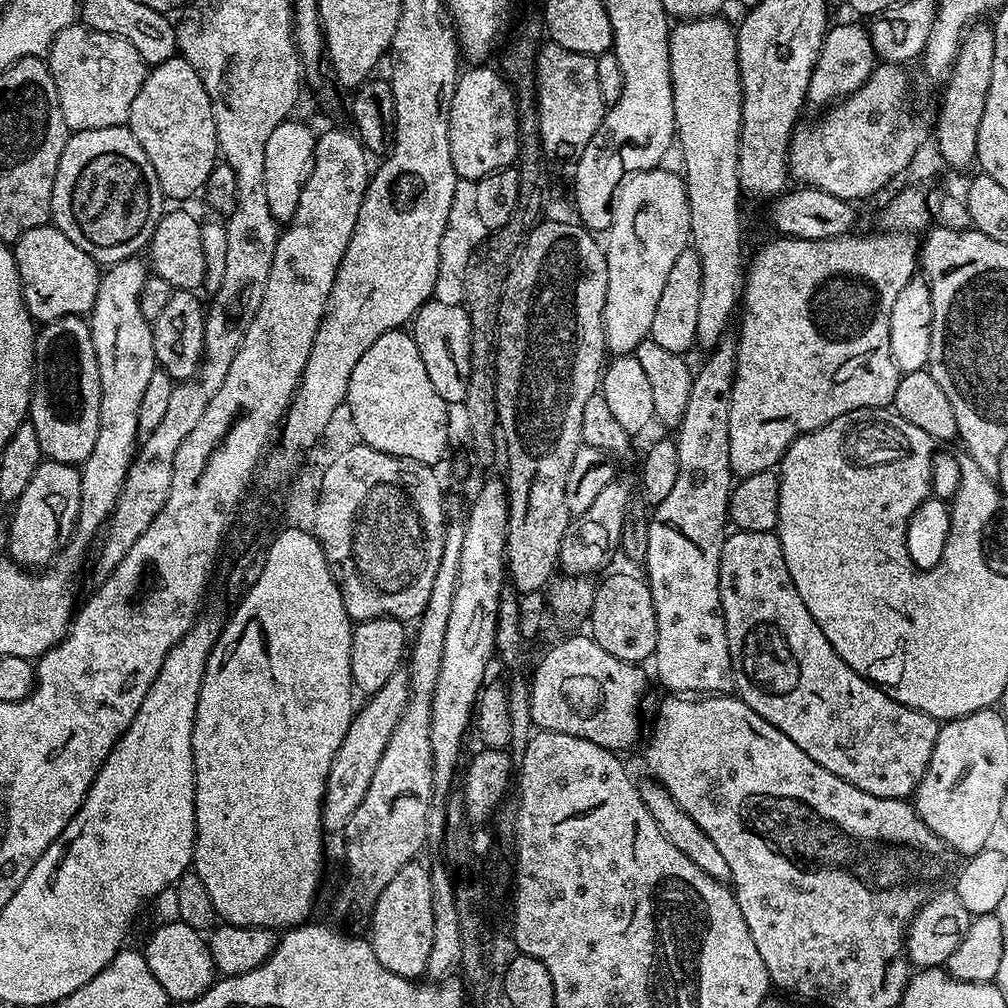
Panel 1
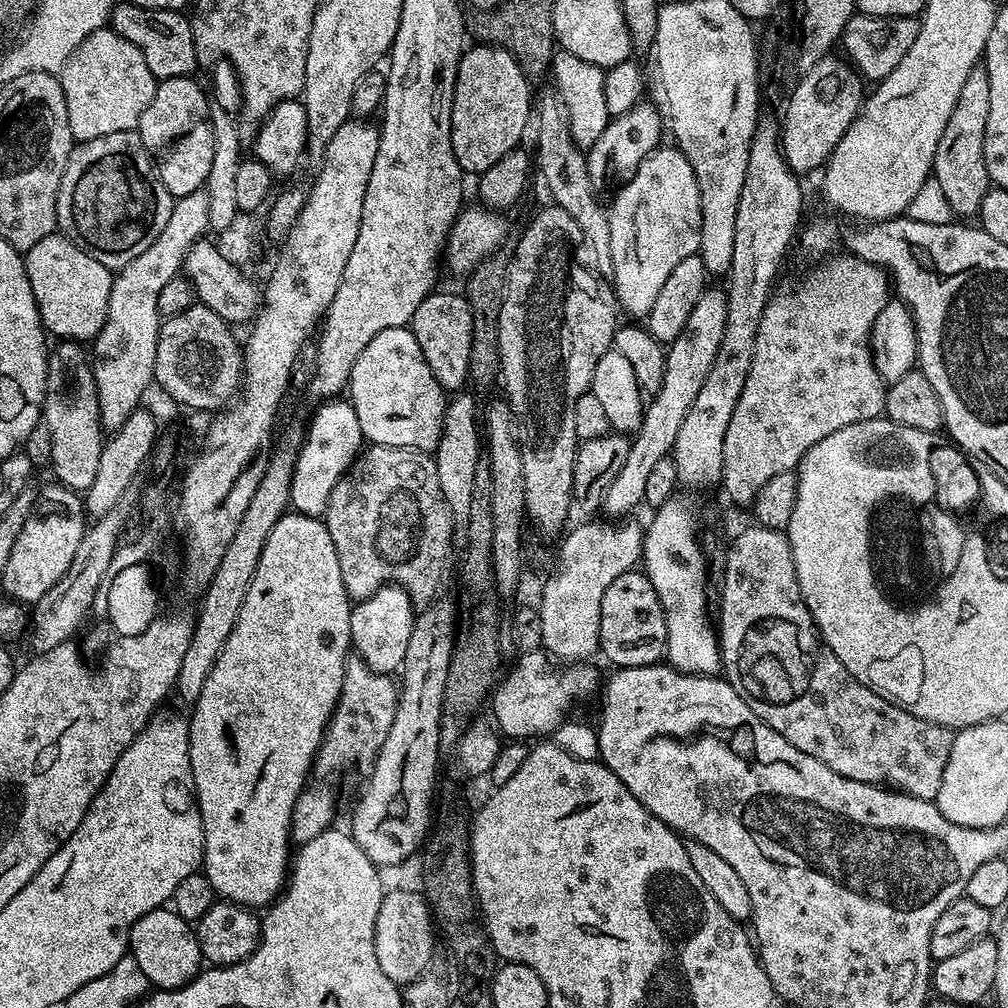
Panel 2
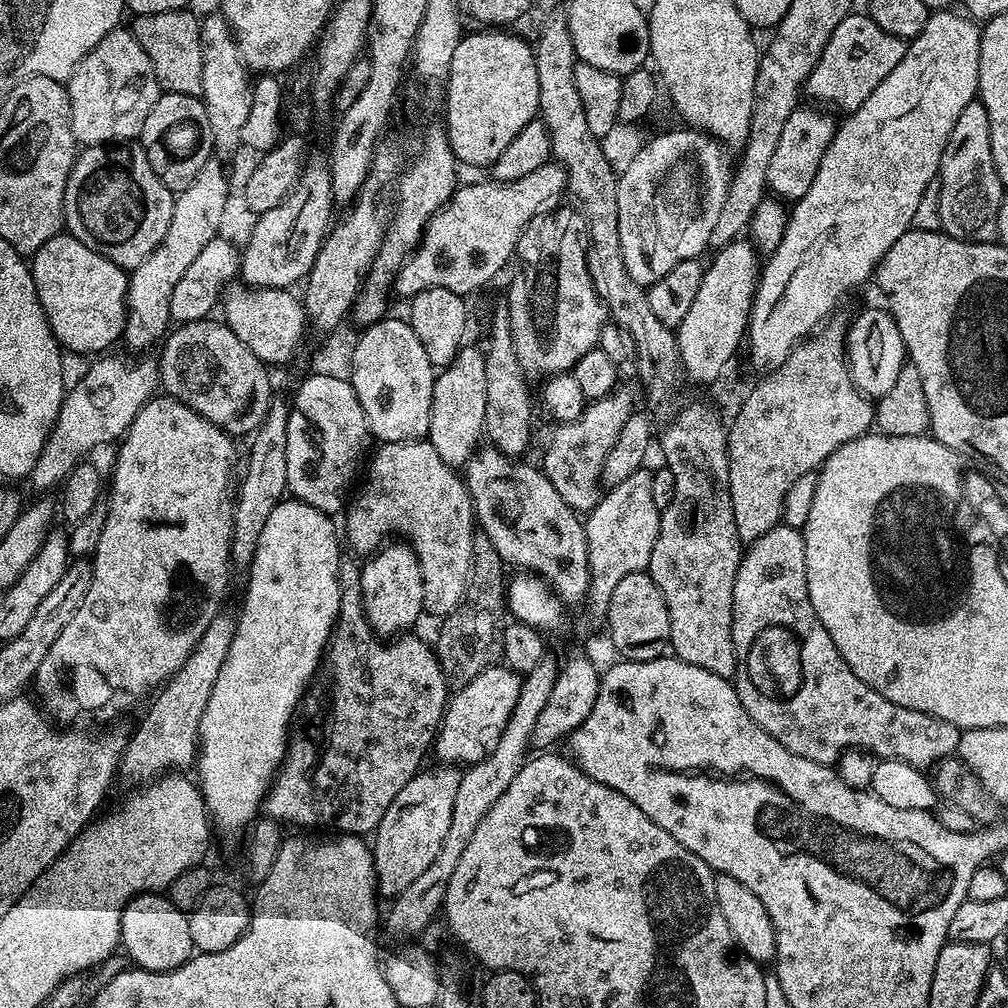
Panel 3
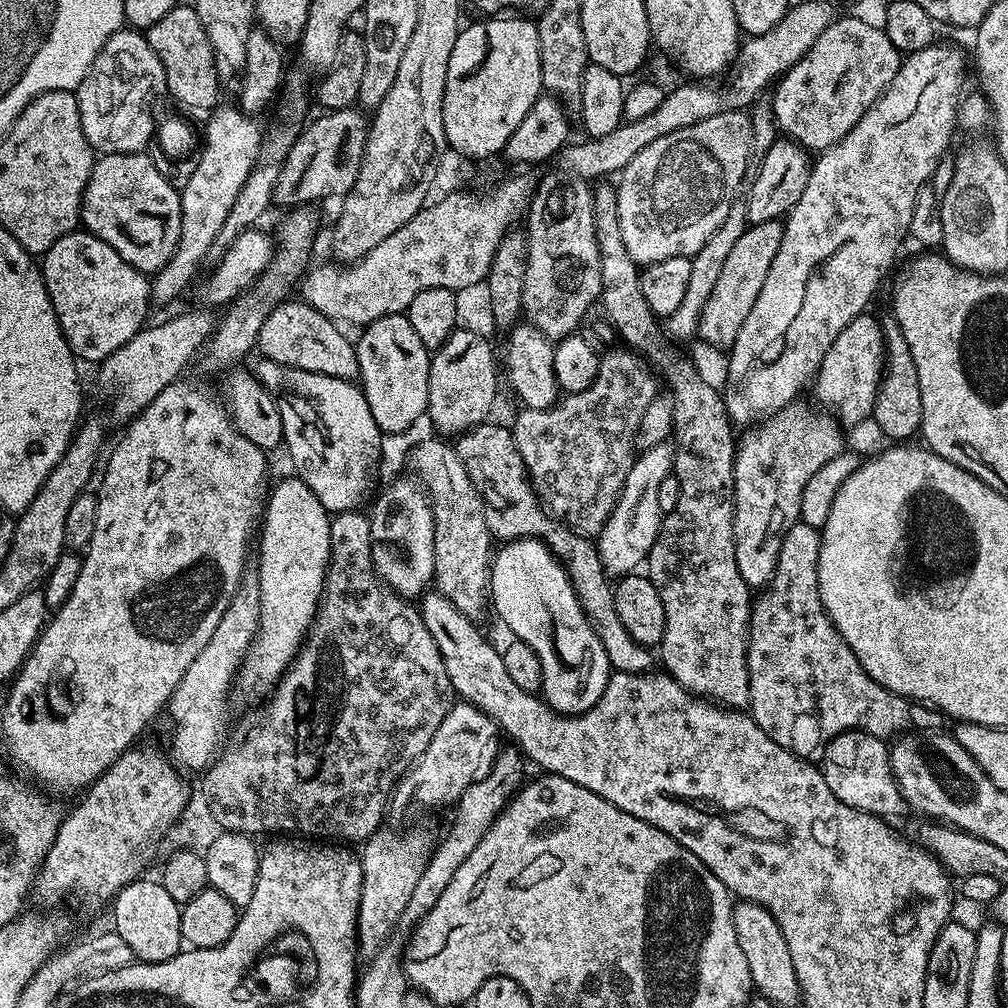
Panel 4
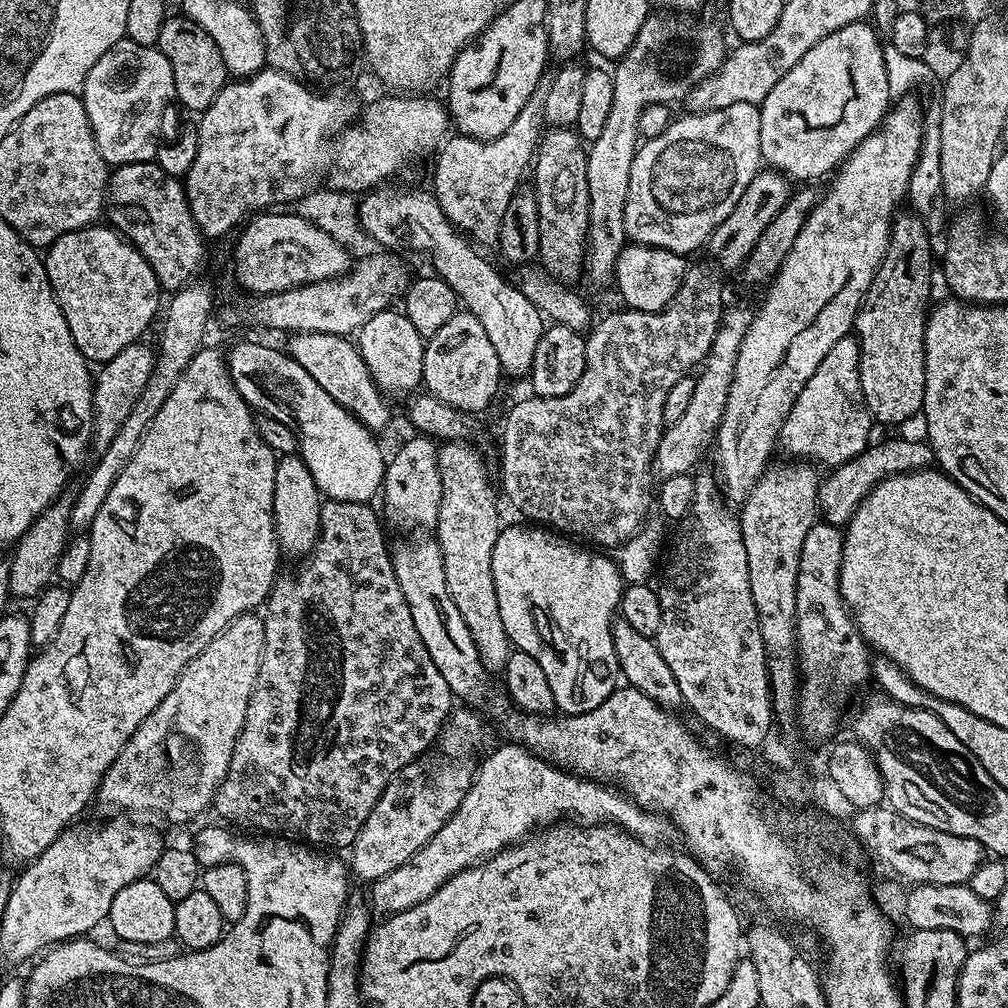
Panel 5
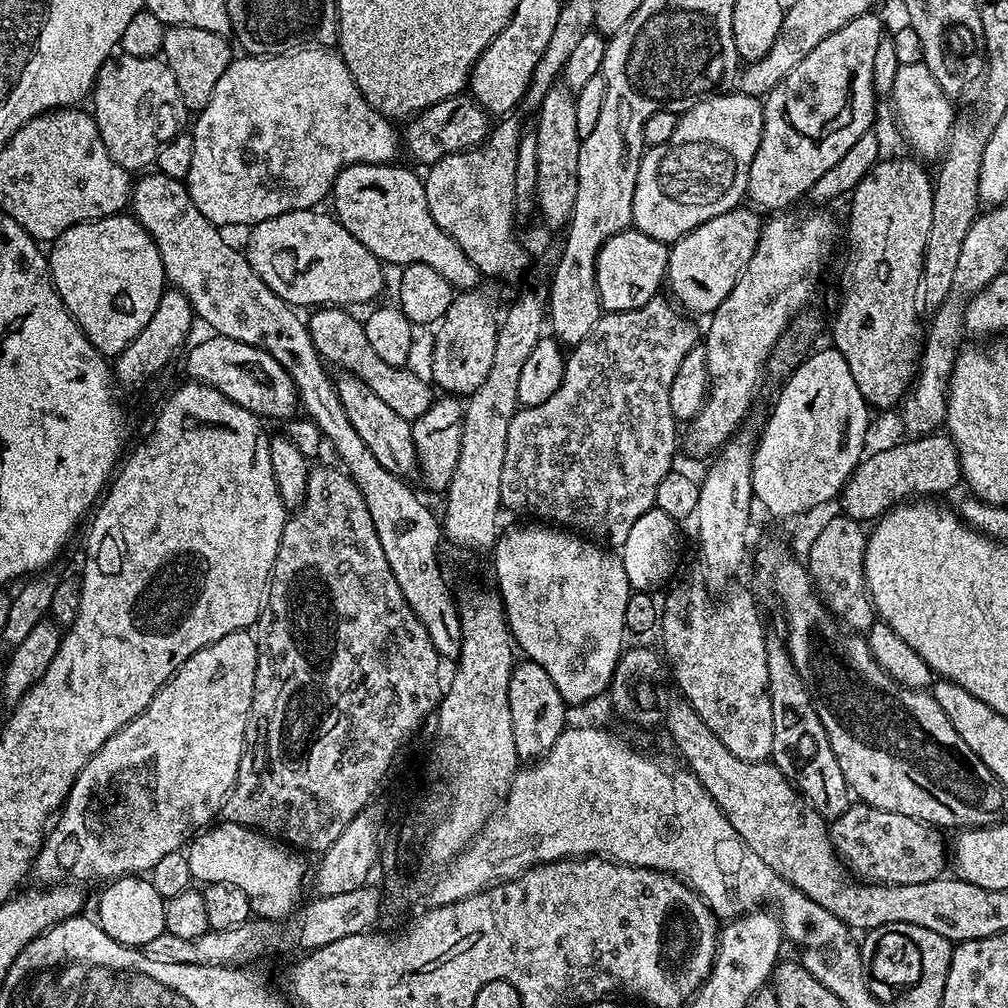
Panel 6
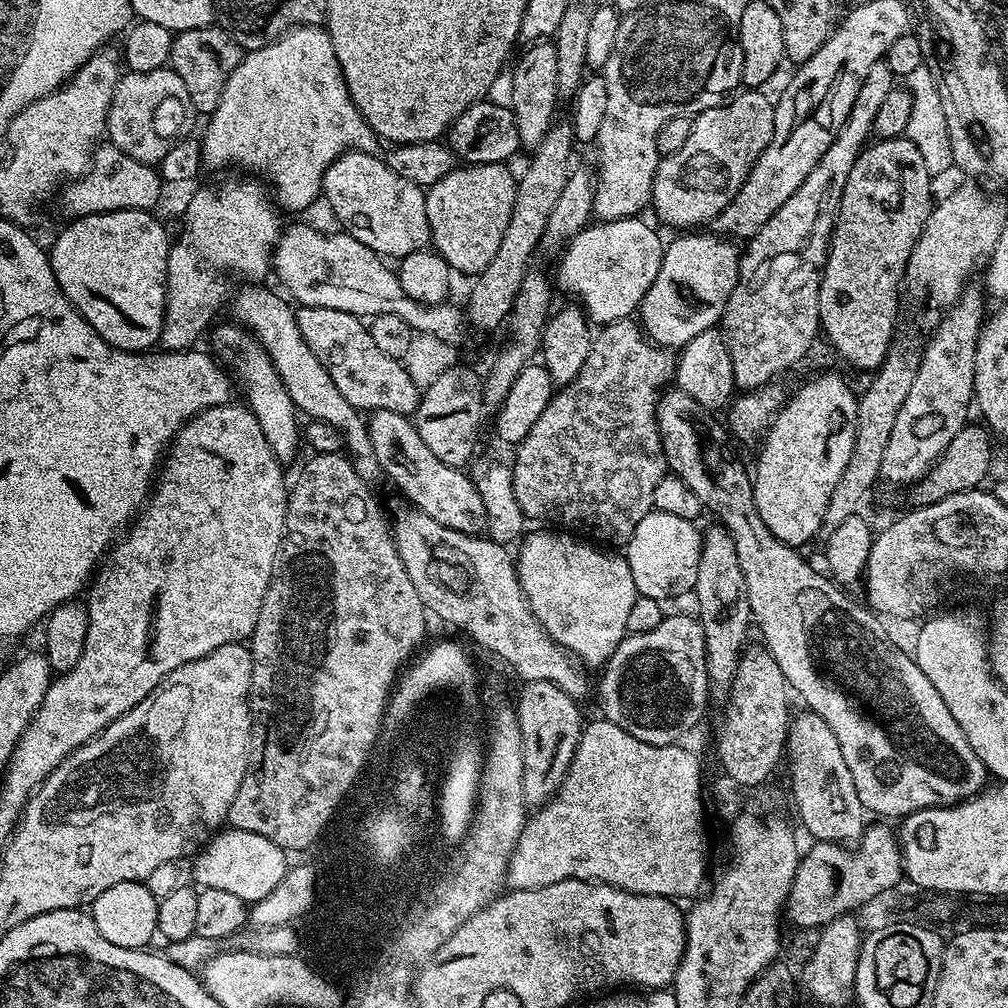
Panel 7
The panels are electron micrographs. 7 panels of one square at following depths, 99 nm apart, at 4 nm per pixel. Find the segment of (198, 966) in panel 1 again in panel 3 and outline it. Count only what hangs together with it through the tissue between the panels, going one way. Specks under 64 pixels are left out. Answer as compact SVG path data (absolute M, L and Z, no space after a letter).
M164 894L133 896L124 908L120 943L129 961L147 972L169 972L192 959L194 949L187 915Z

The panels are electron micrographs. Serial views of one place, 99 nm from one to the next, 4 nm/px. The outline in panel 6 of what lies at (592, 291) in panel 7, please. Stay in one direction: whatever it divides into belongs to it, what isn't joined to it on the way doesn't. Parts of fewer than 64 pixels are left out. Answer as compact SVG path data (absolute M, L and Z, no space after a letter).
M635 230L614 234L600 247L596 259L596 285L600 306L604 312L625 312L651 304L657 299L656 291L668 275L670 248L665 241L655 240Z

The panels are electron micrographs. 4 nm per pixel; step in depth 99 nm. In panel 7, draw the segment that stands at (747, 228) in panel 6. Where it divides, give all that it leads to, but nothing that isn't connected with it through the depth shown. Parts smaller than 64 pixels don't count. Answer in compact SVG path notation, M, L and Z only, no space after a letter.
M692 230L680 234L677 240L668 240L664 249L662 266L658 270L658 278L646 290L644 300L638 309L638 320L647 337L653 344L669 350L679 350L690 342L690 338L698 338L702 330L715 328L721 323L724 307L738 282L740 273L741 249L731 239L708 230Z

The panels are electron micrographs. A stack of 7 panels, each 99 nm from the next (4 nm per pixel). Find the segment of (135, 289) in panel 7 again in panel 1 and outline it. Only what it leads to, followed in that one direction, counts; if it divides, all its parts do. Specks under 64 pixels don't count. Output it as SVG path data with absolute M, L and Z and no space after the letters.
M49 222L26 230L14 241L12 253L18 266L24 305L33 321L48 324L63 316L84 316L91 313L102 275L101 265L86 250L78 250L62 230Z

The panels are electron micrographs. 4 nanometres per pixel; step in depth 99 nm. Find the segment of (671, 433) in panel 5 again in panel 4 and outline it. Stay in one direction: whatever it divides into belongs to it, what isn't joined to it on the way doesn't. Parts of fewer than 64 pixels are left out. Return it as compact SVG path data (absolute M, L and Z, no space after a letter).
M671 443L659 444L650 450L640 452L626 474L622 494L604 524L598 537L600 560L609 573L632 574L645 563L648 551L654 546L660 529L662 514L658 510L658 486L667 476L673 475L672 463L676 453Z

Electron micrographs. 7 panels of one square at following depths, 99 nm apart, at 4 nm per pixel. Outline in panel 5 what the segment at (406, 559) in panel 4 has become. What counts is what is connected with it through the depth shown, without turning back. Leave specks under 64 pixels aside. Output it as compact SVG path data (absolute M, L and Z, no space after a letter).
M423 434L413 435L413 440L408 440L396 453L391 453L390 459L387 461L385 470L384 470L384 483L382 485L382 500L384 496L384 512L383 515L386 517L388 515L387 523L389 525L397 524L400 528L418 528L414 530L432 530L435 529L436 522L440 518L440 507L442 506L442 474L440 473L440 467L438 466L438 444L437 441L433 440L431 436L426 436Z

